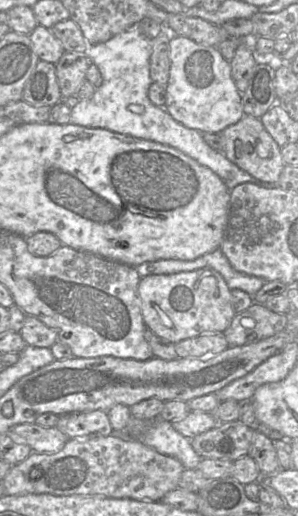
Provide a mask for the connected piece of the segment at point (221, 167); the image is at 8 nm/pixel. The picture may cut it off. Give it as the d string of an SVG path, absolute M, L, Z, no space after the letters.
M139 22L106 42L88 46L86 55L99 69L103 81L90 98L80 100L71 108L70 123L90 128L103 128L174 147L211 169L224 181L230 191L245 182L264 188L277 186L260 181L240 169L222 152L211 148L204 141L202 133L183 126L164 107L158 107L150 101L148 90L153 82L150 77L150 56L153 46L159 43L168 44L176 36L178 35L170 28L162 27L157 37L149 39L141 33Z

